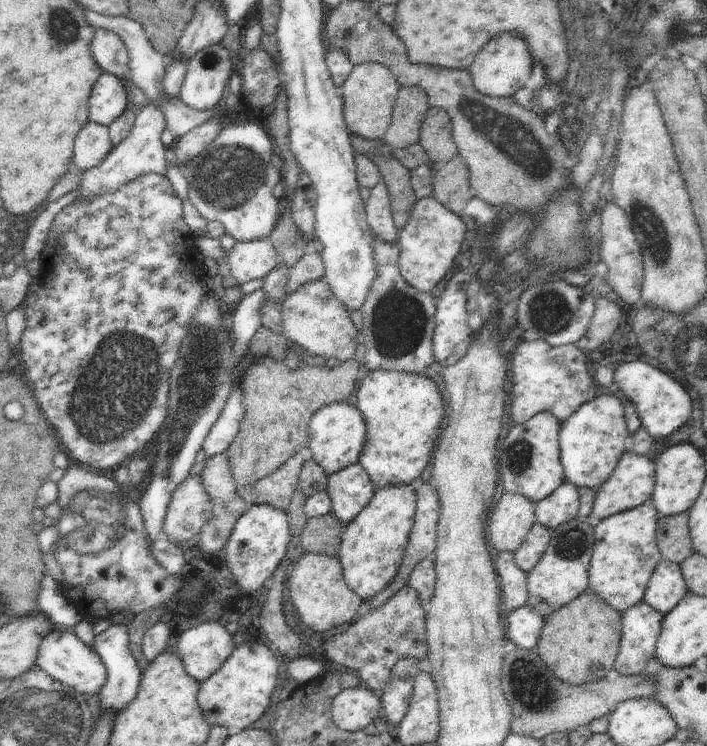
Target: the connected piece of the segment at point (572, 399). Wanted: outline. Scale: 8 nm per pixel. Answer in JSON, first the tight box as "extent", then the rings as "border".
{"extent":[510,339,596,424],"border":[[[542,339],[523,341],[512,349],[512,382],[516,382],[516,394],[510,397],[510,414],[514,424],[528,422],[542,411],[550,411],[562,423],[586,403],[586,394],[596,383],[588,374],[585,352],[576,344],[553,347]]]}

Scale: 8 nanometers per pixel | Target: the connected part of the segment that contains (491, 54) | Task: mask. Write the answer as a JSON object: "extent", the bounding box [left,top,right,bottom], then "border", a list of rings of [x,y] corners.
{"extent":[467,32,535,97],"border":[[[506,32],[492,38],[478,51],[473,63],[467,68],[473,78],[473,85],[482,94],[491,97],[512,97],[520,88],[524,87],[530,78],[535,62],[524,37],[518,33]]]}

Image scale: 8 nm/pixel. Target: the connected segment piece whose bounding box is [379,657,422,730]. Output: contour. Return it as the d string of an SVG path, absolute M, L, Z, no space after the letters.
M406 657L392 668L381 697L382 713L395 730L408 710L416 677L422 672L418 659Z

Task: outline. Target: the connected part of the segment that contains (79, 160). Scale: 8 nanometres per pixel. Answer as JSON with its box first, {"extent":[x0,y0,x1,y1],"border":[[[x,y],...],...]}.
{"extent":[71,121,113,171],"border":[[[88,121],[74,140],[71,167],[89,171],[96,168],[113,149],[109,127]]]}

